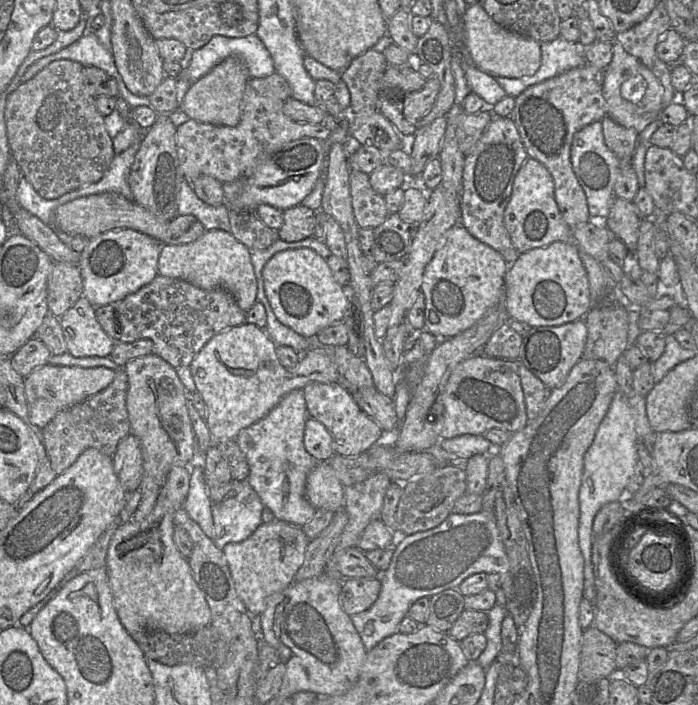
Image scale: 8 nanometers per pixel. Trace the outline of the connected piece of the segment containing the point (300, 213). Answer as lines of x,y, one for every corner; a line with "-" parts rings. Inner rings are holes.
297,205
283,211
283,224
278,230
278,237
285,242
298,242
311,237
314,226
315,212

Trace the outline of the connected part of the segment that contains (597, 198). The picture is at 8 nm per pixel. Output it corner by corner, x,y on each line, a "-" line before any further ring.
601,121
588,124
574,134
570,157
573,171
585,192
590,217
607,218
615,197
614,184
620,170
620,161
605,143

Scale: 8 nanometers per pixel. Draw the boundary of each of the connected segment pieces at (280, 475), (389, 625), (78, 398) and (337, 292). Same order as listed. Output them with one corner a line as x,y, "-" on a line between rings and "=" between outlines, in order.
294,389
267,415
242,429
235,437
249,465
248,483
264,507
273,513
276,520
298,527
308,523
316,511
305,495
308,474
320,462
304,447
304,428
308,418
303,389
=
494,512
451,513
433,529
399,536
390,565
380,574
381,590
377,600
368,610
350,617
367,651
383,639
399,633
399,624
418,599
458,588
466,578
476,573
504,576
509,571
509,560
=
46,364
24,378
29,419
43,429
59,412
74,406
108,387
115,372
105,367
81,368
=
308,248
287,249
273,255
262,270
264,291
273,313
285,326
303,337
312,337
333,324
343,322
349,309
349,299
329,268
326,259

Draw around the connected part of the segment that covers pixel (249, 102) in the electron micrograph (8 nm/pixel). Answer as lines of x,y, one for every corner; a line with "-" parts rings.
277,72
265,78
250,78
247,81
240,106
240,121
236,126
222,126
198,122
189,119
180,125
176,131
176,150
184,179
193,187
193,181
201,175
209,175
220,183
230,182
242,176
249,175
262,159
282,148
289,142
302,138
326,140
331,134
325,125
301,124
295,122
283,113
285,101
292,97
292,91
287,80

